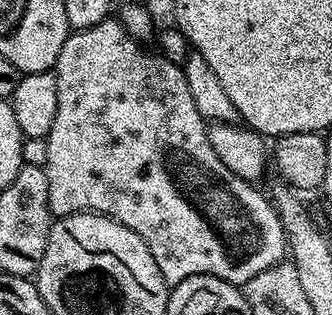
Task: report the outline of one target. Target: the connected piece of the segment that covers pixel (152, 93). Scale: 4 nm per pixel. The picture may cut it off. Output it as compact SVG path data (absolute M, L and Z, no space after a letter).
M108 18L97 22L97 26L80 28L72 31L67 37L65 46L61 46L61 54L54 66L57 78L57 118L53 118L53 126L45 137L48 144L48 158L45 165L49 178L49 206L52 217L68 216L74 212L100 212L103 216L112 216L117 222L129 226L149 246L149 254L153 254L153 262L157 262L157 270L167 279L168 285L174 286L191 275L211 275L223 279L227 283L246 286L249 278L261 274L261 270L269 270L269 266L280 263L288 251L287 237L283 223L270 199L267 200L258 192L256 185L242 180L221 158L213 146L209 146L209 124L193 103L193 94L189 94L189 82L185 82L185 74L180 65L173 63L158 51L146 52L140 41L131 37L123 29L118 19Z

